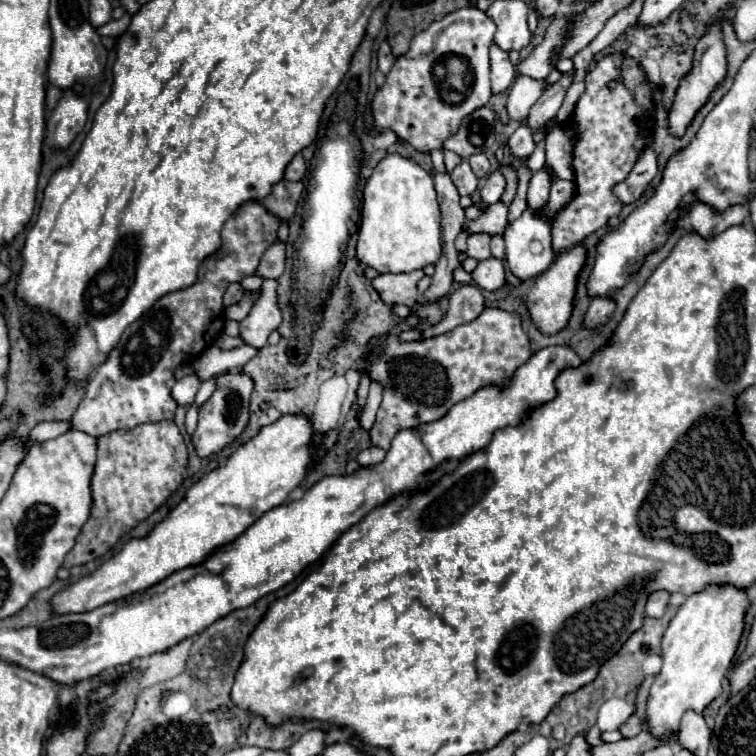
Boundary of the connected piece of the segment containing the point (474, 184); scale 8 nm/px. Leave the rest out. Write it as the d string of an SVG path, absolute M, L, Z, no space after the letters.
M462 160L452 172L450 172L450 178L454 182L454 186L458 188L458 194L460 196L472 196L478 188L478 178L474 176L468 160Z

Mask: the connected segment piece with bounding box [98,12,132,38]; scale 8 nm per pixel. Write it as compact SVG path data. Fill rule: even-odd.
M126 12L120 20L110 20L108 24L104 24L102 28L98 28L98 34L100 36L110 36L110 38L118 38L128 26L130 26L130 20L132 20L132 16L130 16L130 12Z

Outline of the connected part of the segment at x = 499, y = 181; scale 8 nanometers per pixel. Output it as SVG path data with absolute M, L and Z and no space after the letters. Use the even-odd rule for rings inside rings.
M500 170L492 172L492 174L488 176L482 192L480 192L480 208L486 210L488 206L496 204L496 202L502 198L502 194L504 194L504 186L506 186L506 180L504 180L502 172L500 172Z

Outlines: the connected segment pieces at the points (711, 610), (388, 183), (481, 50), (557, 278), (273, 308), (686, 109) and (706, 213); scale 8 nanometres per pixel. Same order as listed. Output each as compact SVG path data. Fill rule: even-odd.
M708 586L708 588L704 588L704 592L688 596L686 602L676 612L676 616L670 620L670 624L662 636L662 654L660 654L662 670L658 672L658 676L654 678L654 684L650 688L650 696L648 696L648 704L646 704L646 718L644 718L648 732L656 740L666 742L670 738L670 734L676 732L676 726L680 724L680 718L686 710L694 710L700 714L716 696L720 696L722 680L724 680L728 668L732 666L732 658L738 648L738 638L742 636L742 630L744 630L746 608L748 608L746 590L736 592L736 588L732 588L732 586L728 586L728 588Z
M388 154L378 162L364 188L358 260L380 274L412 272L436 264L440 258L440 220L432 176L416 162Z
M476 6L460 8L452 14L446 14L442 20L432 22L428 30L420 32L412 44L410 50L396 60L392 66L392 72L386 76L384 86L376 92L372 110L374 110L374 124L378 130L394 130L400 140L410 142L416 150L430 152L432 148L440 148L440 144L456 134L456 128L460 126L460 120L474 112L480 106L486 106L492 92L490 92L490 60L488 60L488 48L492 46L496 26L492 18L478 10ZM446 54L464 56L472 70L472 86L470 94L464 98L464 102L450 104L442 100L440 88L434 82L432 70L436 60L440 60Z
M576 244L576 248L570 248L568 252L560 254L556 258L556 262L546 272L540 274L538 282L530 290L528 300L526 300L526 308L528 308L534 324L544 334L556 334L568 324L570 314L572 314L572 306L574 306L572 300L574 300L574 292L576 292L576 276L580 274L584 260L586 260L586 250L584 250L584 246Z
M264 280L260 288L260 297L252 306L250 314L240 322L240 338L256 348L264 348L268 344L268 334L276 330L282 322L282 312L277 304L278 282Z
M712 24L710 32L702 36L696 44L692 72L688 74L688 80L680 84L676 98L674 98L674 106L668 114L668 130L674 136L682 136L686 132L686 126L692 122L692 116L704 106L704 100L708 100L708 92L712 92L712 88L716 88L720 80L724 80L724 72L726 72L726 52L724 52L724 42L720 40L720 24Z
M694 204L688 218L690 218L690 224L696 234L700 234L702 238L712 238L730 226L742 224L742 220L744 220L742 212L748 212L746 208L740 208L738 204L736 204L736 208L728 208L728 210L734 210L738 214L720 212L720 216L716 216L716 212L712 212L712 208L704 208L704 204Z

